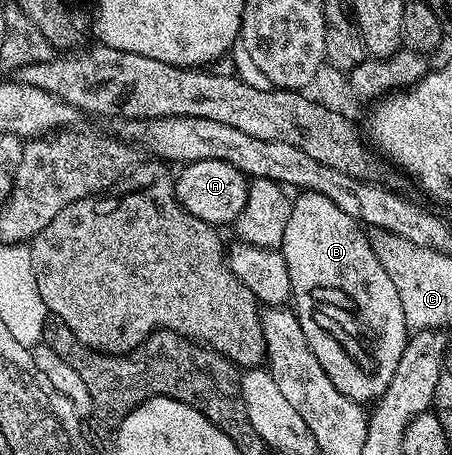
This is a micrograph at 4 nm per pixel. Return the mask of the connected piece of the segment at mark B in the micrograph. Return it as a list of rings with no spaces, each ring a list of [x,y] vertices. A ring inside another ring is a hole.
[[[302,191],[299,196],[299,199],[295,198],[291,202],[288,226],[284,229],[280,248],[291,278],[292,310],[300,321],[300,329],[304,329],[304,337],[308,341],[312,353],[316,353],[316,361],[320,361],[324,373],[328,373],[332,385],[336,385],[336,389],[340,389],[340,393],[344,393],[344,397],[355,399],[357,403],[363,405],[373,404],[382,396],[384,389],[388,389],[388,381],[392,381],[392,373],[396,373],[396,365],[400,365],[400,357],[406,348],[408,328],[404,321],[404,309],[400,305],[400,293],[396,293],[396,285],[392,285],[392,277],[388,277],[388,273],[384,273],[384,265],[380,265],[380,257],[376,257],[370,244],[370,235],[362,232],[365,231],[363,224],[348,213],[344,213],[344,209],[340,209],[340,205],[334,205],[319,191]]]

